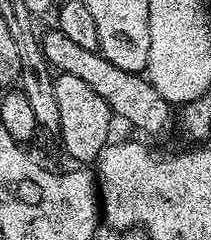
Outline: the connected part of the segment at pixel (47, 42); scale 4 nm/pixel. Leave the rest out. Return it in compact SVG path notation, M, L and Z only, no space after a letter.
M52 27L48 34L43 34L42 44L45 59L53 70L83 79L92 90L102 95L102 99L106 99L119 120L121 117L122 120L129 121L134 128L141 129L152 137L166 132L171 125L173 128L173 106L168 104L144 75L122 71L122 67L114 67L114 63L110 63L110 59L106 59L97 50L78 47L78 43L66 39L66 35L58 27Z

